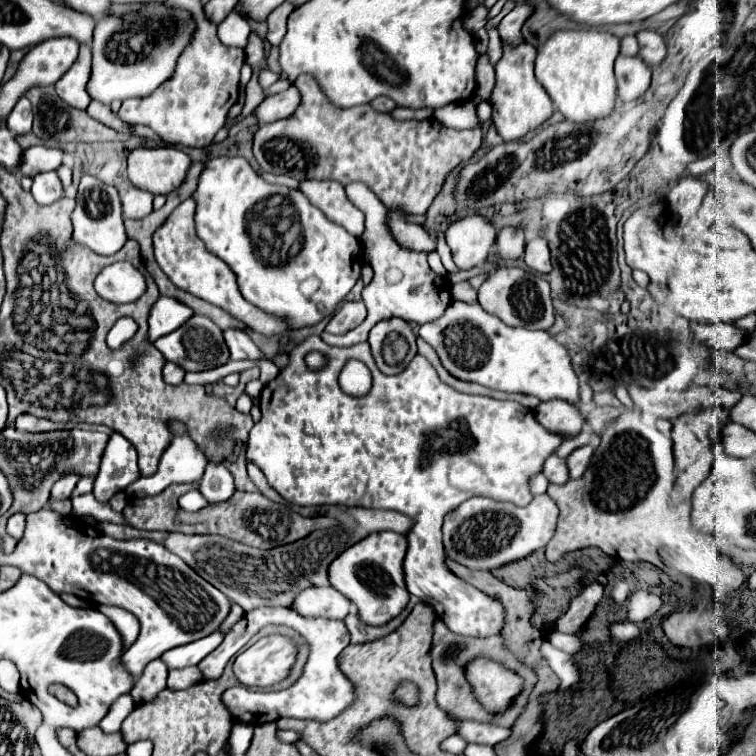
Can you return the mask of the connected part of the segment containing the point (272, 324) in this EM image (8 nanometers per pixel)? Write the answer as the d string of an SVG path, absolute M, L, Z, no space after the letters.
M187 199L183 201L169 217L167 221L153 233L153 247L155 247L155 259L161 267L161 271L183 291L189 291L195 297L201 297L221 309L225 309L227 313L231 313L235 319L243 321L247 327L263 333L263 335L275 335L287 329L287 325L267 313L261 313L259 309L255 309L255 305L251 305L249 301L243 299L243 295L239 293L237 281L235 281L235 273L227 267L227 263L223 263L219 257L215 257L213 253L209 253L203 245L203 241L195 235L195 223L193 223L193 215L195 215L195 201Z

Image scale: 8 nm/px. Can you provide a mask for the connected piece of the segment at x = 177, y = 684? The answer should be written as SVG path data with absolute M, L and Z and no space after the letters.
M187 667L187 669L169 671L167 687L171 687L171 689L185 689L187 685L191 687L193 683L199 683L199 681L201 681L201 675L199 675L197 667Z

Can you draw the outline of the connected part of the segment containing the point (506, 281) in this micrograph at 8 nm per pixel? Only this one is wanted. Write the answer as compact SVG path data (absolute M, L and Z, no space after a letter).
M501 267L489 275L489 279L479 289L479 305L503 319L503 323L527 329L549 329L555 321L555 311L551 305L551 291L543 277L527 273L519 267Z

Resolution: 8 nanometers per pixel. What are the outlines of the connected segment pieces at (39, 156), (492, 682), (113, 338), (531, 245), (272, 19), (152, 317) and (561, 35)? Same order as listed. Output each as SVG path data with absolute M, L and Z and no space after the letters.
M37 145L23 153L23 167L19 167L19 175L35 177L37 173L57 171L61 165L63 165L63 149L49 149Z
M475 659L469 663L467 679L473 685L477 699L487 707L489 713L503 711L521 687L521 679L517 675L489 659Z
M121 317L107 335L109 349L119 349L123 343L127 343L133 337L135 331L137 331L137 323L131 317Z
M537 237L537 239L531 239L525 247L525 255L523 255L523 261L529 269L545 275L545 273L551 273L551 255L549 255L549 247L547 247L547 241Z
M285 1L283 5L279 5L269 17L267 17L267 23L269 23L269 33L267 33L267 39L269 39L269 43L271 45L279 45L281 43L281 39L283 39L283 35L285 35L285 23L287 23L287 17L289 17L289 13L293 11L295 7L289 3L289 1Z
M159 297L149 313L149 339L155 341L175 329L179 329L189 317L193 309L173 297Z
M557 31L545 45L539 47L539 57L535 61L535 75L545 87L557 111L563 113L567 121L587 123L605 119L613 113L617 101L617 81L615 81L615 59L619 57L619 39L611 33L601 31Z

